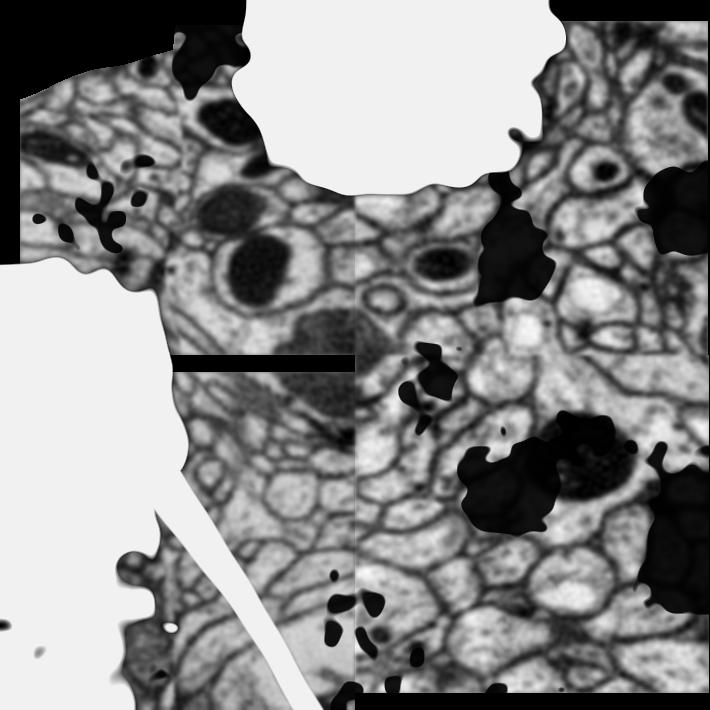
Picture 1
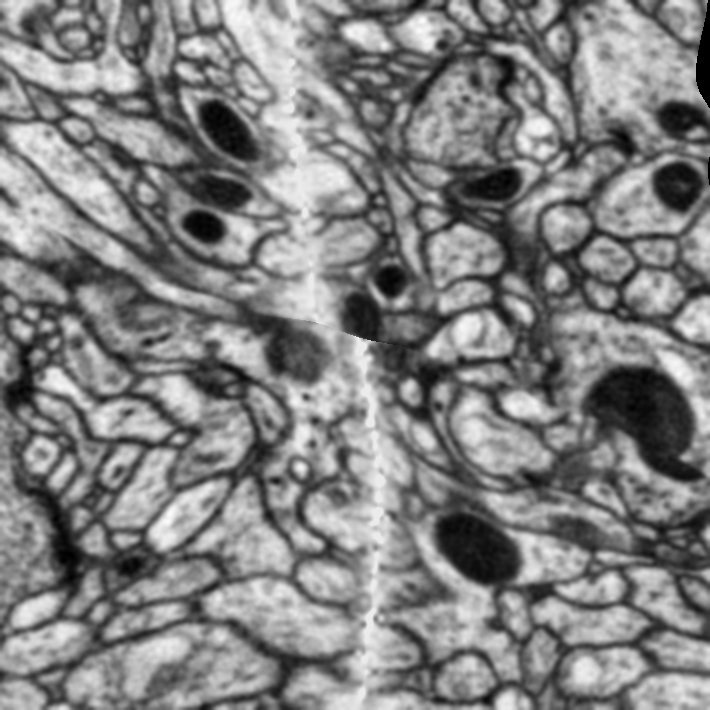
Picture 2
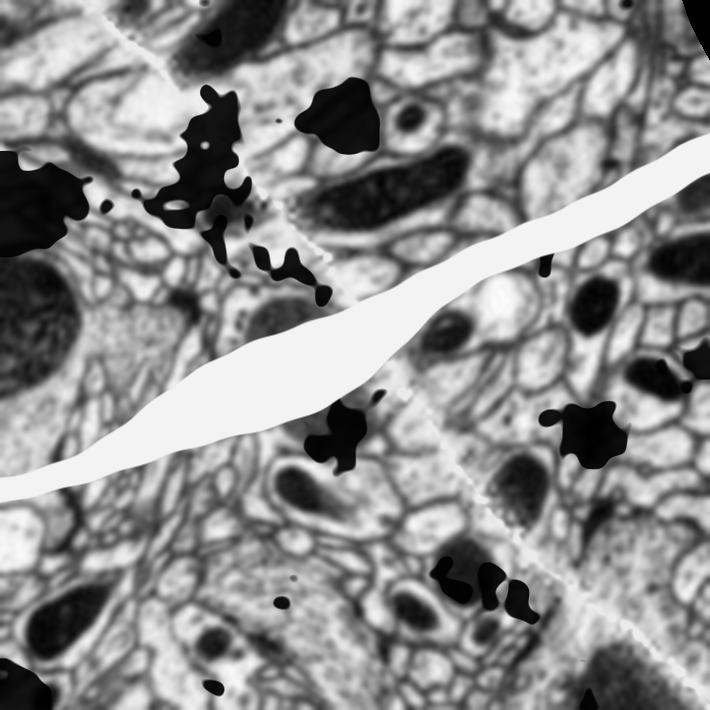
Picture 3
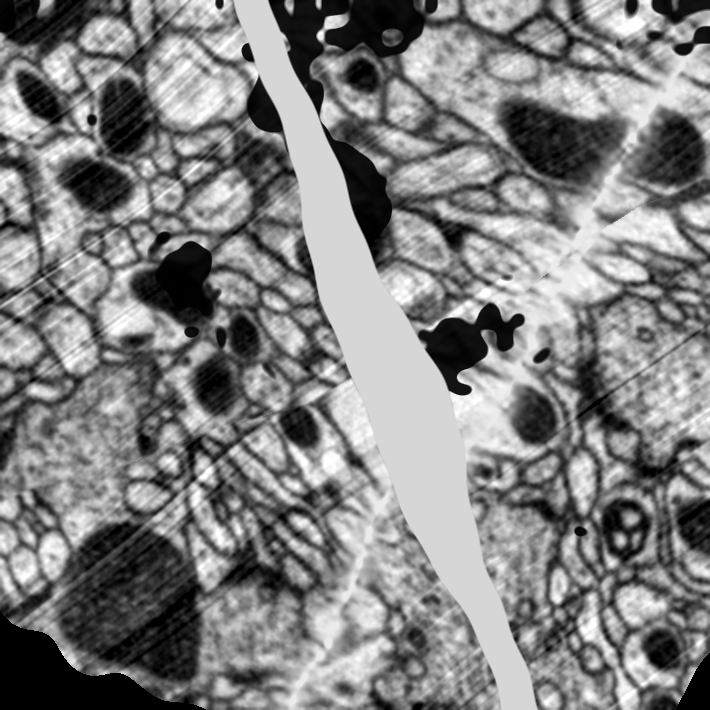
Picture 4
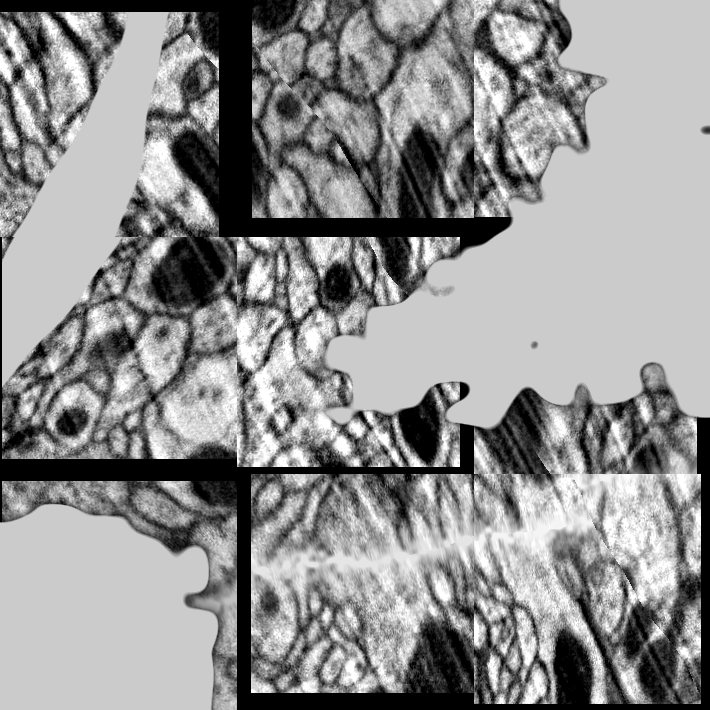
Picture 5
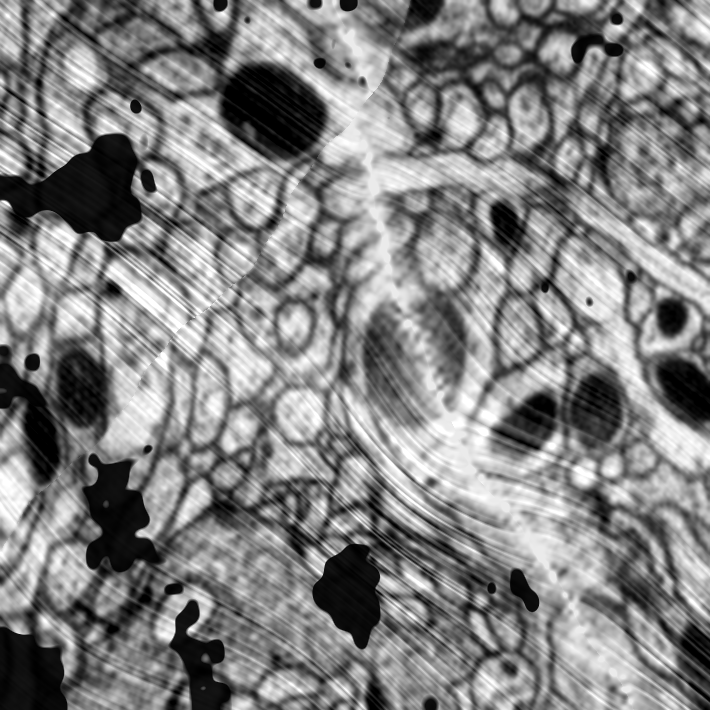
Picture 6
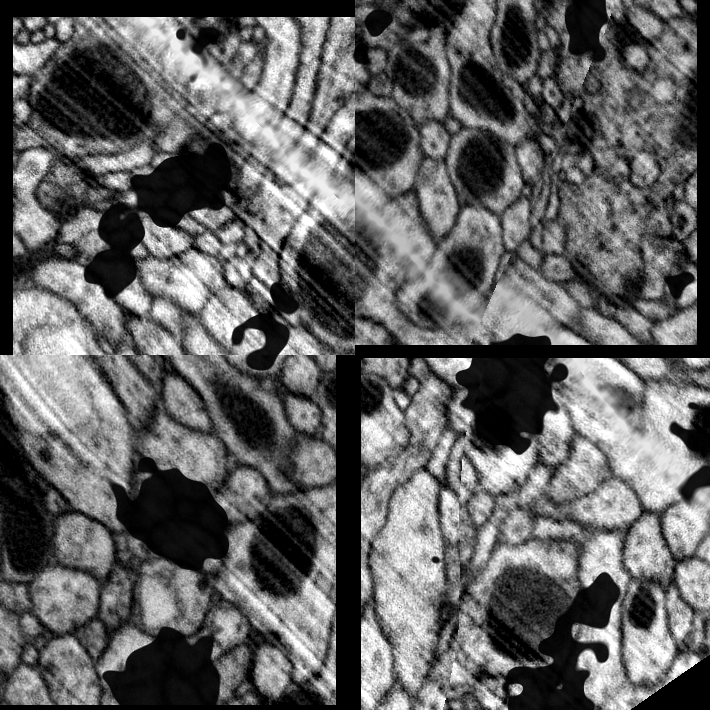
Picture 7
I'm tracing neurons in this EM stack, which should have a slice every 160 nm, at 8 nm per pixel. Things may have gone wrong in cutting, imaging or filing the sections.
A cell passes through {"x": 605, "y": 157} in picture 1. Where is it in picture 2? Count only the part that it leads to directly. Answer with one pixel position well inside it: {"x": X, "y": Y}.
{"x": 565, "y": 228}

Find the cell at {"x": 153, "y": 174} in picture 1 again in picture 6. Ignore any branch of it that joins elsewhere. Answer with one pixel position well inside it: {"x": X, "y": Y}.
{"x": 592, "y": 285}

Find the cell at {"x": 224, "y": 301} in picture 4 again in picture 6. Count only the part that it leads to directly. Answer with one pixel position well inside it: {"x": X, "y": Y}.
{"x": 492, "y": 143}

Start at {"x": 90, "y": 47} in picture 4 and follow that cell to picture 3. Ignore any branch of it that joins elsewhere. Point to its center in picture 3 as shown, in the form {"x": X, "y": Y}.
{"x": 707, "y": 69}

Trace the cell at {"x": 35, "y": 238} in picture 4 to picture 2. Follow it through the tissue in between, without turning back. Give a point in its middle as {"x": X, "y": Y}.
{"x": 707, "y": 319}

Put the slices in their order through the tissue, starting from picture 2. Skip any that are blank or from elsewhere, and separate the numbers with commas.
2, 6, 1, 7, 3, 5, 4

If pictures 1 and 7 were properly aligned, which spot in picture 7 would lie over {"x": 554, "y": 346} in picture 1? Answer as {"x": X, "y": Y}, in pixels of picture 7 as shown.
{"x": 424, "y": 449}

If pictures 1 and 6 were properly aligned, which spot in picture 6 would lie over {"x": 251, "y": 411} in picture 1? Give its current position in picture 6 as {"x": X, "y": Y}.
{"x": 366, "y": 460}

